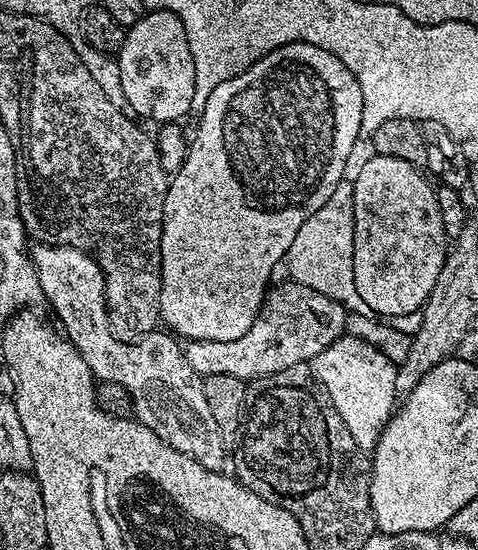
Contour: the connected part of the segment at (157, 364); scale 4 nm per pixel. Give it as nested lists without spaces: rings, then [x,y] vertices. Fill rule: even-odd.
[[[39,242],[30,249],[29,255],[37,270],[37,278],[41,282],[46,303],[49,302],[55,307],[62,331],[70,340],[71,345],[79,351],[81,358],[85,358],[96,381],[121,382],[121,386],[125,386],[125,390],[129,390],[133,398],[134,419],[149,426],[149,430],[153,430],[157,438],[173,446],[173,450],[181,450],[181,454],[189,454],[189,458],[201,462],[201,466],[205,466],[208,472],[224,471],[223,459],[227,456],[227,448],[223,445],[226,444],[225,437],[221,434],[221,430],[217,430],[217,421],[213,419],[213,414],[209,410],[209,402],[205,402],[203,377],[197,374],[197,370],[193,370],[193,366],[189,366],[180,341],[167,330],[156,330],[148,336],[141,337],[140,340],[129,341],[116,338],[114,332],[111,331],[110,322],[107,321],[105,278],[97,262],[87,252],[64,244]]]

